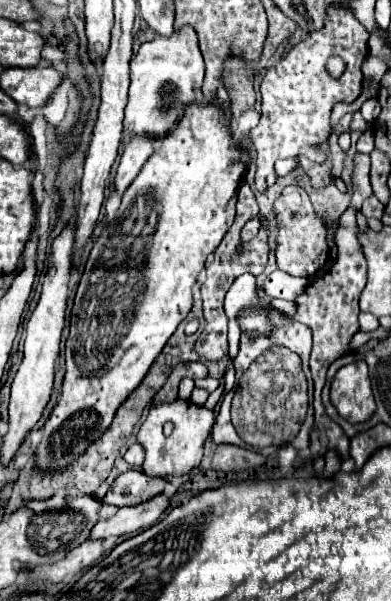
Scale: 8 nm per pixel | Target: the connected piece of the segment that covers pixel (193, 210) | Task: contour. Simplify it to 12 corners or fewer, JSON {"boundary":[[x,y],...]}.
{"boundary":[[186,105],[80,279],[36,463],[112,423],[192,309],[246,173]]}

